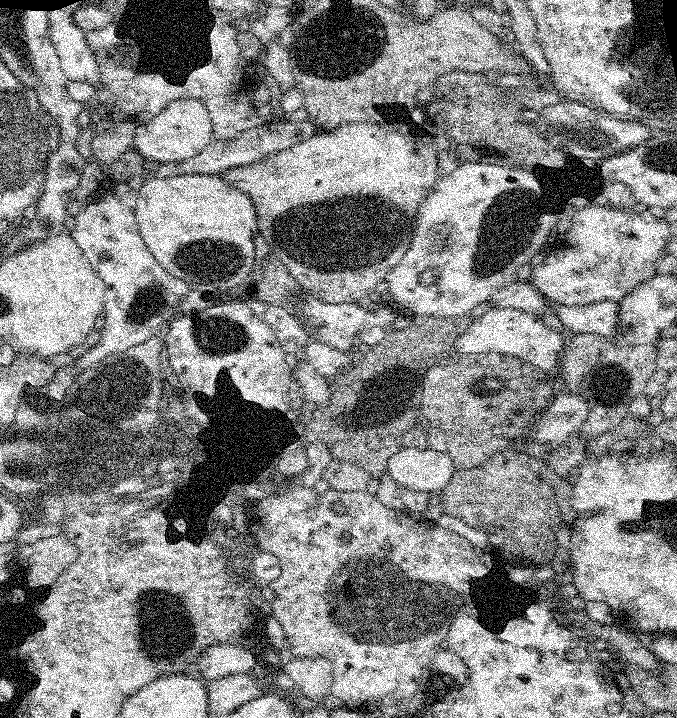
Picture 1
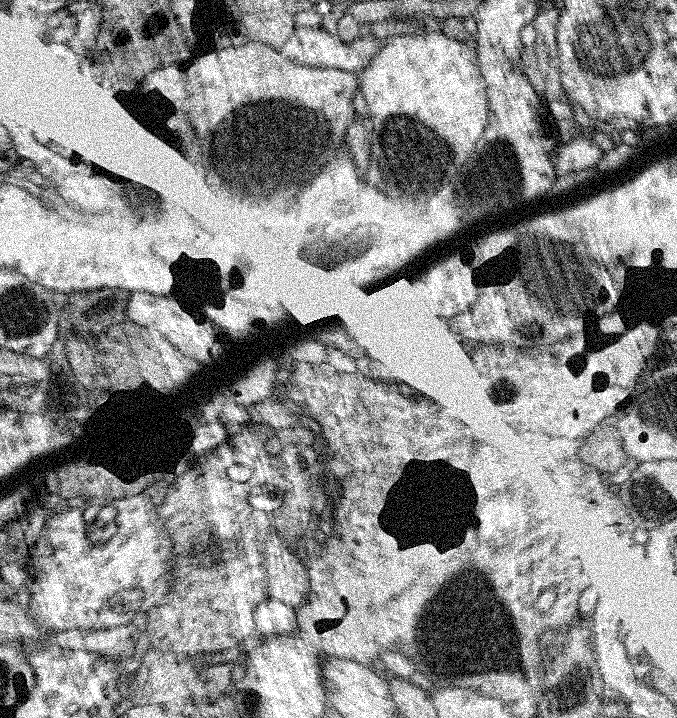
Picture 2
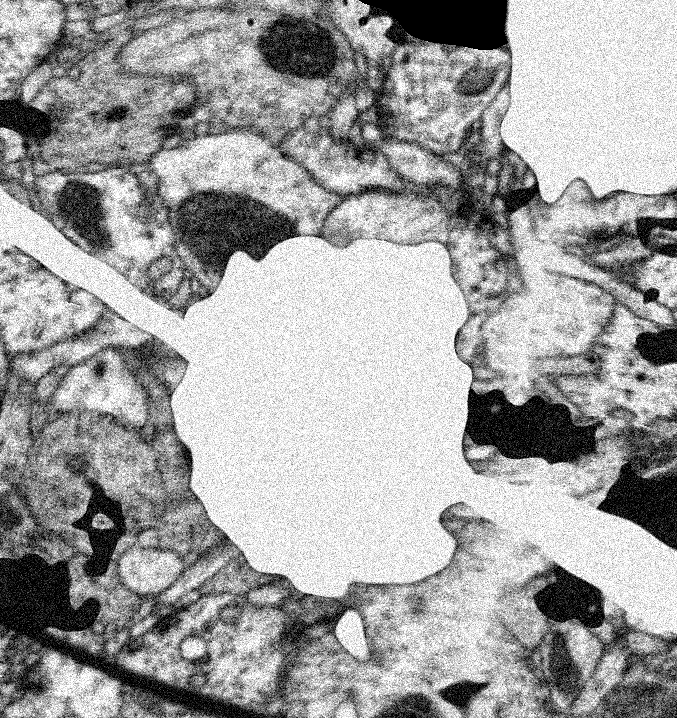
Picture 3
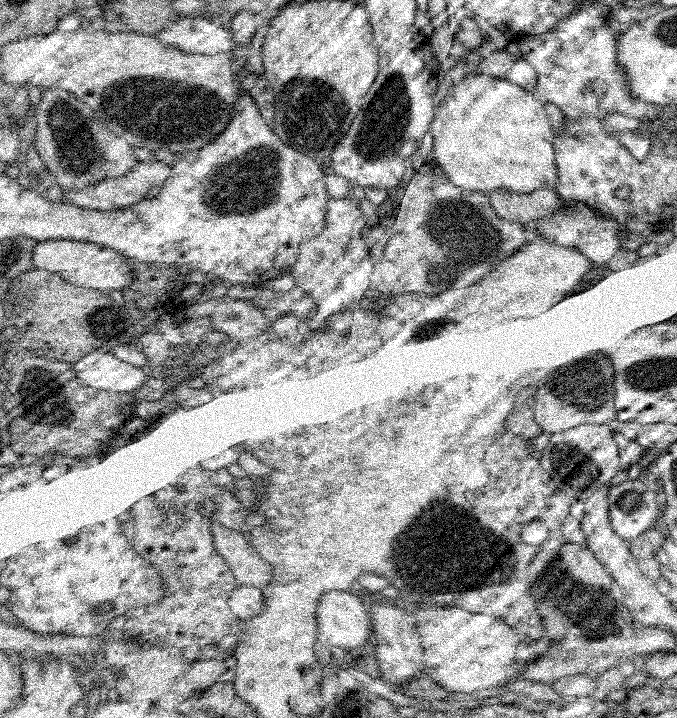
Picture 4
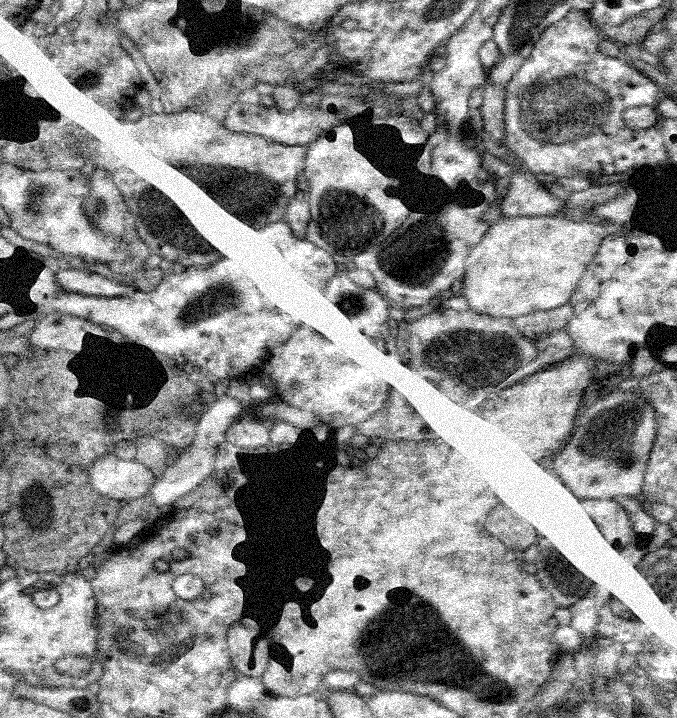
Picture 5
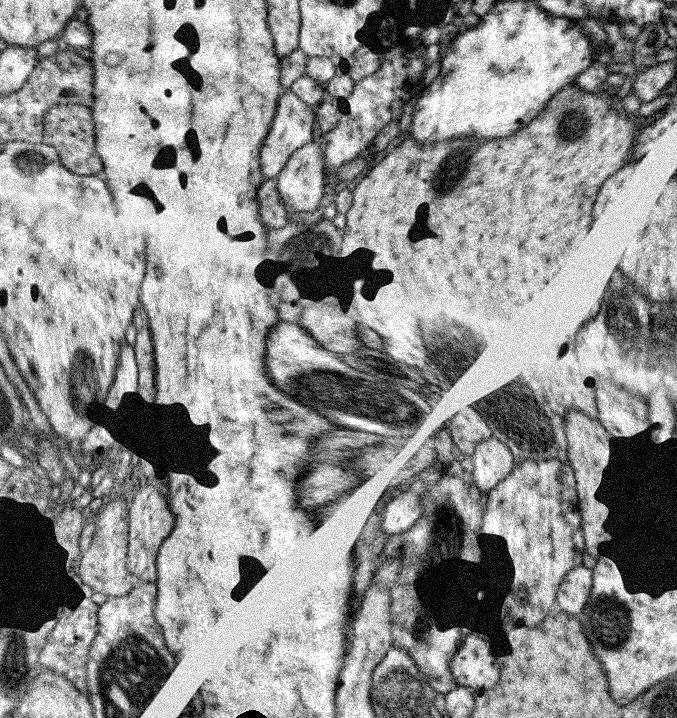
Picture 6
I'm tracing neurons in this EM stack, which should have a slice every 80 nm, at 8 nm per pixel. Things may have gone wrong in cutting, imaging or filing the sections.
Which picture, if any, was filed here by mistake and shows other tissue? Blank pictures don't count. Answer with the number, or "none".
6

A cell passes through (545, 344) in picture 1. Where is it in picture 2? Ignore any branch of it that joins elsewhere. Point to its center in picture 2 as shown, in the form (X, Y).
(191, 332)

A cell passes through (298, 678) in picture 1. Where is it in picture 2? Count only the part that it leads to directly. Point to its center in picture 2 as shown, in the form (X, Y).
(290, 580)

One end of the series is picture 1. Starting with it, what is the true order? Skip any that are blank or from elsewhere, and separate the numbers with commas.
1, 3, 5, 2, 4

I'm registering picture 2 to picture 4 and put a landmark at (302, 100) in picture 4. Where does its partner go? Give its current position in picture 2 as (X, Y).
(401, 136)

